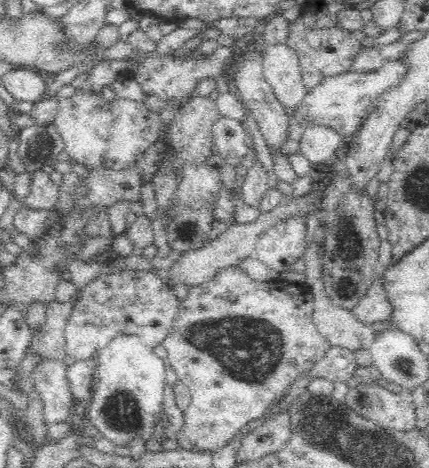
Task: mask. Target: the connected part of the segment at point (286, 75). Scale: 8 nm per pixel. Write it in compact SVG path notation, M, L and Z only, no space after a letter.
M287 41L264 44L263 73L276 98L285 107L295 107L309 89L302 78L300 55Z

